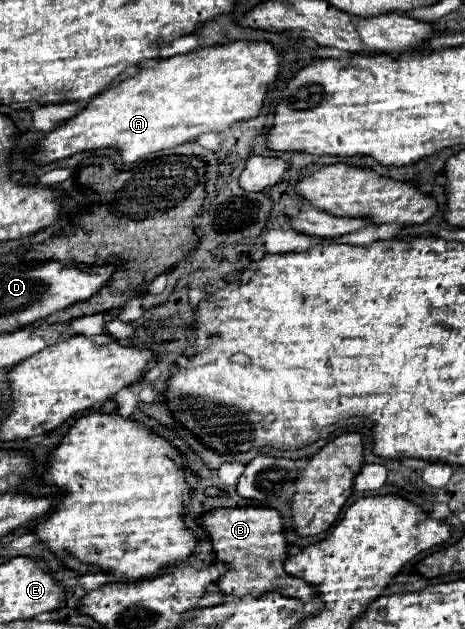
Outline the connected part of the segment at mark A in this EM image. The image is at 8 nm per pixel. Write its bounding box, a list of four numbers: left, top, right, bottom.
[33,40,283,164]

